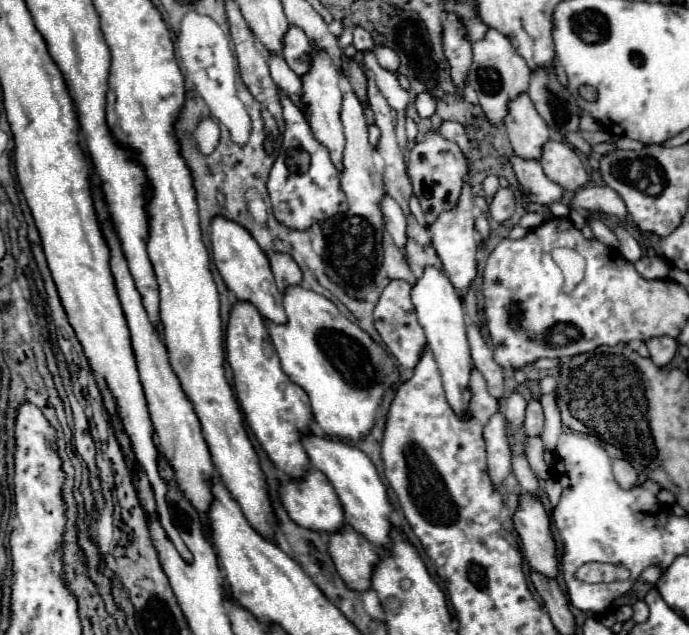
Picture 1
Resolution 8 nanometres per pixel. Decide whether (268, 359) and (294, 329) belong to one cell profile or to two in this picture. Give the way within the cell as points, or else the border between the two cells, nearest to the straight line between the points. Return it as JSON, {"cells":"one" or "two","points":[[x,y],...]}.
{"cells":"two","points":[[265,320],[272,343],[278,352],[282,371],[308,394],[314,414],[314,425]]}

